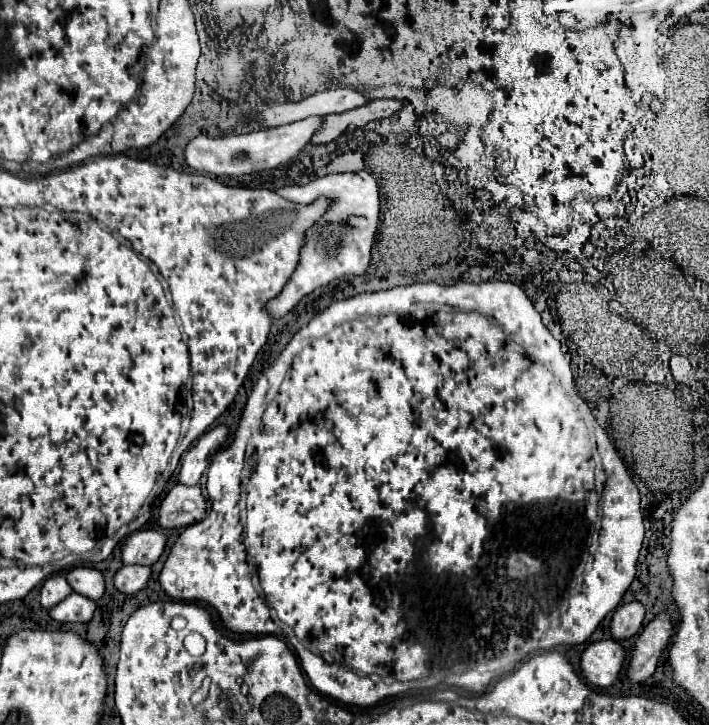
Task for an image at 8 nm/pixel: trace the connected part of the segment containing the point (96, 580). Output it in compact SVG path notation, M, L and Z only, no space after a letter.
M75 567L67 573L67 581L75 593L81 593L93 601L101 599L105 593L105 579L99 569Z

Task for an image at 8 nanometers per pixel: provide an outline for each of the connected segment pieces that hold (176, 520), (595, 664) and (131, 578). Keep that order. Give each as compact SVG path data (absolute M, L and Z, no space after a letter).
M179 483L163 499L159 509L159 523L165 529L197 523L205 515L205 507L207 507L207 501L199 485L185 487Z
M601 639L591 643L581 655L583 675L591 685L609 687L617 681L627 649L617 639Z
M123 565L115 575L115 587L121 593L137 593L141 591L151 579L149 565Z

